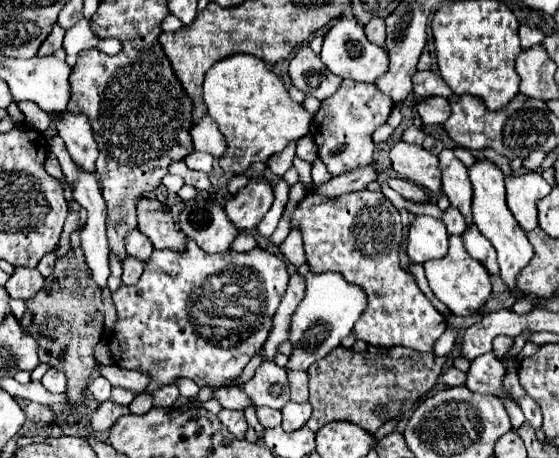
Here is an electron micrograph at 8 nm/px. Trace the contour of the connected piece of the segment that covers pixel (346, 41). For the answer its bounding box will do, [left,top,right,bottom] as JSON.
[321,16,387,82]

